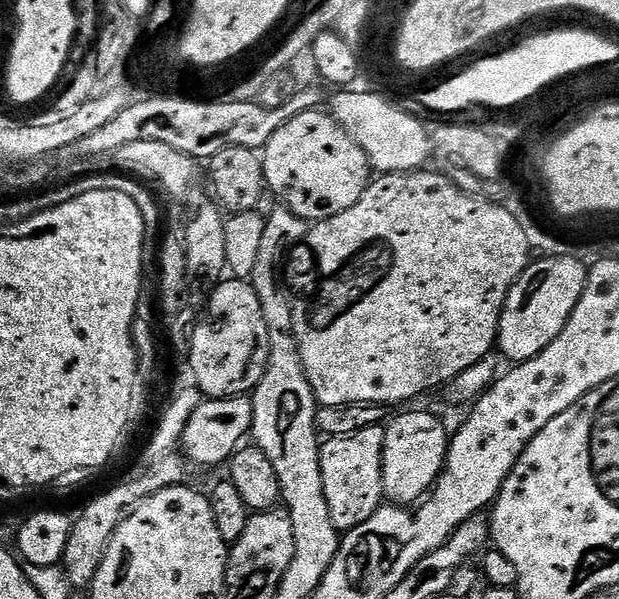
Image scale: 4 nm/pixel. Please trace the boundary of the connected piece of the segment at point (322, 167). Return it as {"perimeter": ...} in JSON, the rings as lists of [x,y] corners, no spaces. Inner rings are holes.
{"perimeter":[[[321,108],[296,115],[261,150],[266,187],[307,223],[327,221],[352,207],[372,180],[368,155]]]}

